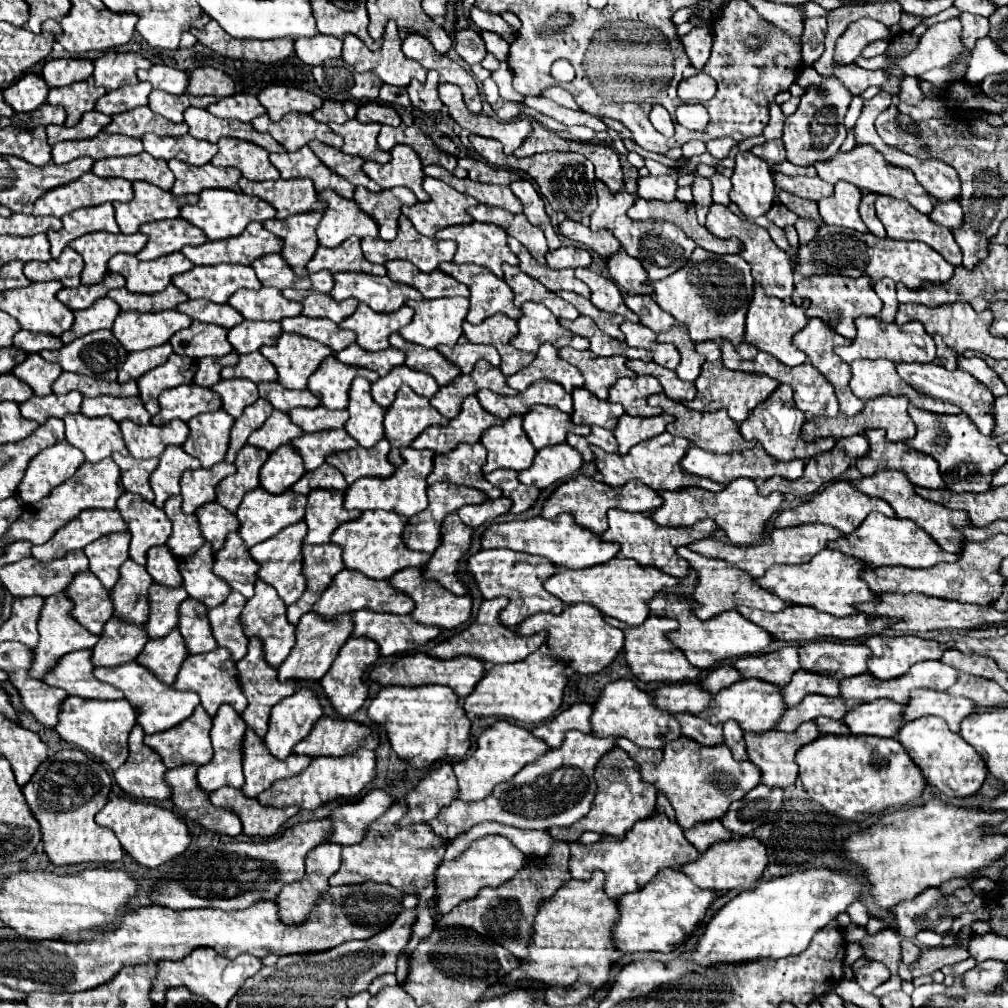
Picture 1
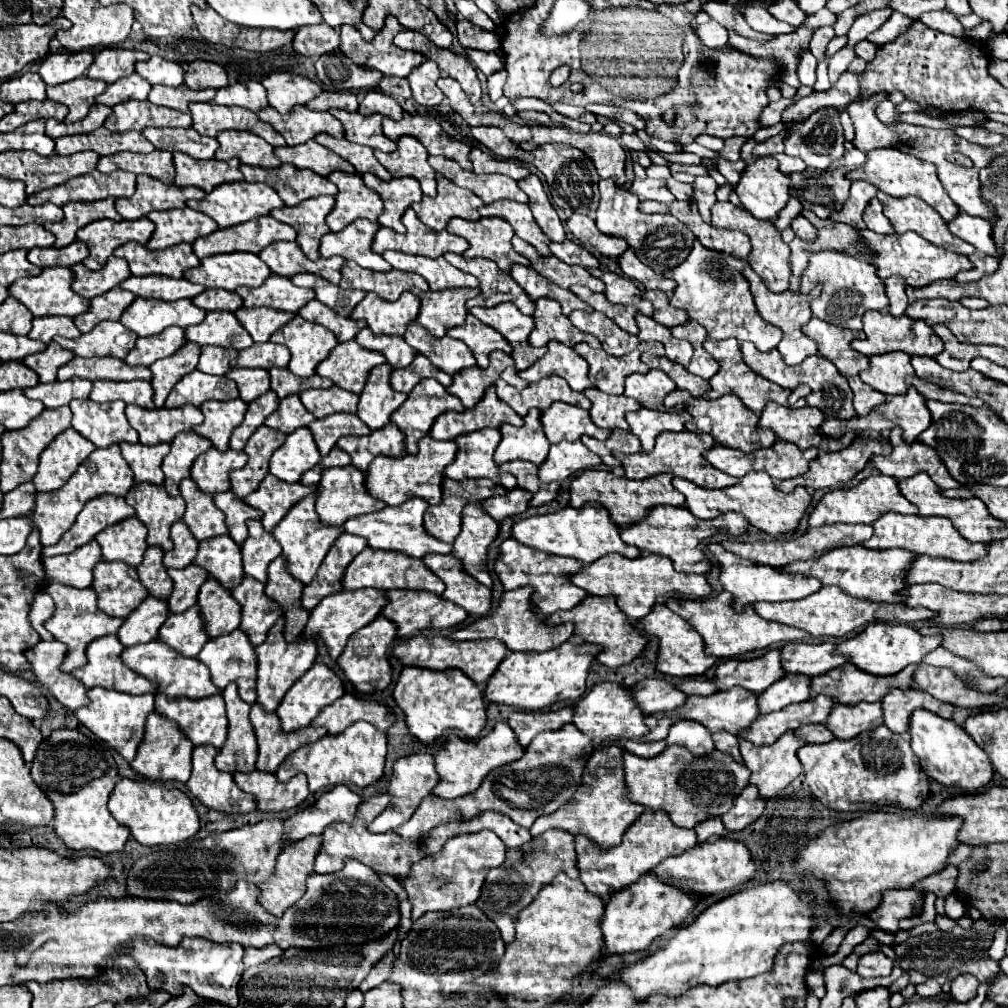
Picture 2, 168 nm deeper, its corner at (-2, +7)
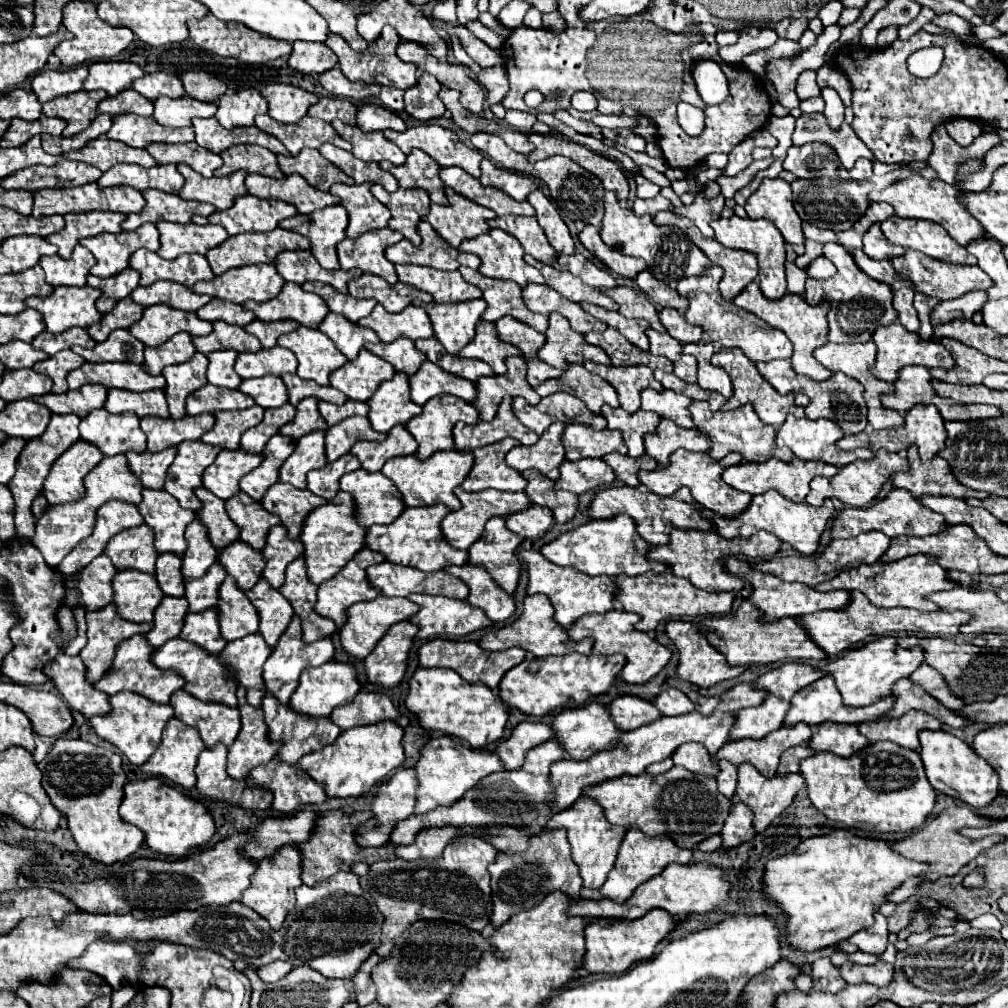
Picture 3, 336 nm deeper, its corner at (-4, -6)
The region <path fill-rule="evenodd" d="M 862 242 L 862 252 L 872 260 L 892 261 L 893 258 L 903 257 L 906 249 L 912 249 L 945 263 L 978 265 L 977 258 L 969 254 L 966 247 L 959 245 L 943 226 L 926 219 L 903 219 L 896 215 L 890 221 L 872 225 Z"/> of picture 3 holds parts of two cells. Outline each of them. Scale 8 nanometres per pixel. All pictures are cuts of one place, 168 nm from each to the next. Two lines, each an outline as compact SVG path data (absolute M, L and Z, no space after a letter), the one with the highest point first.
M892 217L879 224L884 238L903 249L912 249L934 260L956 265L978 265L977 258L958 244L943 226L926 219Z
M879 224L872 225L862 238L862 252L872 260L892 261L893 258L903 257L906 249L894 245L884 238Z

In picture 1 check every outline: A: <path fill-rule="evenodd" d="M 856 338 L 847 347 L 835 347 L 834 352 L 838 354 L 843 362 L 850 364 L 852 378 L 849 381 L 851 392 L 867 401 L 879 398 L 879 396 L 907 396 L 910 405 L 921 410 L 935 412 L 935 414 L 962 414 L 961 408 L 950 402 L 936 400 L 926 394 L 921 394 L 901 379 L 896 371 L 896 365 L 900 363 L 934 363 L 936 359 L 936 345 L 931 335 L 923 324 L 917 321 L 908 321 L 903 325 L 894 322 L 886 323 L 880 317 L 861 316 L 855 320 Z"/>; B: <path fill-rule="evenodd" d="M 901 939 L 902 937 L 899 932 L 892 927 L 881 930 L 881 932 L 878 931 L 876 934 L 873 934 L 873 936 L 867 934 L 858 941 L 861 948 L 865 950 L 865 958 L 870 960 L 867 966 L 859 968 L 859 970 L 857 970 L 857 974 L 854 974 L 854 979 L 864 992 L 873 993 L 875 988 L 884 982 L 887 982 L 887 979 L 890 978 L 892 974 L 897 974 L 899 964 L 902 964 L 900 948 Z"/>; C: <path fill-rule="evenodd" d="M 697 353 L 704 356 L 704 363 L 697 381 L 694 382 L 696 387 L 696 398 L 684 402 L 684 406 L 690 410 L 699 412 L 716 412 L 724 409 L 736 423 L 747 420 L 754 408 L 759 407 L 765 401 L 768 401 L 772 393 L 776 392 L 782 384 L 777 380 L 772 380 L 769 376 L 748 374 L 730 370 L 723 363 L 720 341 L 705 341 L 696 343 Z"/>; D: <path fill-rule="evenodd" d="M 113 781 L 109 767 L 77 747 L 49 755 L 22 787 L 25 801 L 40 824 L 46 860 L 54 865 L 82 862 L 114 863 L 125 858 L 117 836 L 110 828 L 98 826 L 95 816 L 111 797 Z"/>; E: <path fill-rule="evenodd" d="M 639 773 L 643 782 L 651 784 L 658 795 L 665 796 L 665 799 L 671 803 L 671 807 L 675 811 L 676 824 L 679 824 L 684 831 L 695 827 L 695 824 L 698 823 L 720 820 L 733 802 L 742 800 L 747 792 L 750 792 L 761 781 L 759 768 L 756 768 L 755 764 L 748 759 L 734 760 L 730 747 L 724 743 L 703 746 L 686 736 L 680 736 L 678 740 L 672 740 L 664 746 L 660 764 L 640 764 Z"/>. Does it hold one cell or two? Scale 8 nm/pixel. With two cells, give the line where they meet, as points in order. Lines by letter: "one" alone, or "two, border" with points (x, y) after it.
A: two, border (849, 363), (857, 358), (868, 358), (871, 360), (883, 358), (889, 359), (896, 364)
B: two, border (870, 961), (880, 961), (891, 974)
C: one
D: one
E: one

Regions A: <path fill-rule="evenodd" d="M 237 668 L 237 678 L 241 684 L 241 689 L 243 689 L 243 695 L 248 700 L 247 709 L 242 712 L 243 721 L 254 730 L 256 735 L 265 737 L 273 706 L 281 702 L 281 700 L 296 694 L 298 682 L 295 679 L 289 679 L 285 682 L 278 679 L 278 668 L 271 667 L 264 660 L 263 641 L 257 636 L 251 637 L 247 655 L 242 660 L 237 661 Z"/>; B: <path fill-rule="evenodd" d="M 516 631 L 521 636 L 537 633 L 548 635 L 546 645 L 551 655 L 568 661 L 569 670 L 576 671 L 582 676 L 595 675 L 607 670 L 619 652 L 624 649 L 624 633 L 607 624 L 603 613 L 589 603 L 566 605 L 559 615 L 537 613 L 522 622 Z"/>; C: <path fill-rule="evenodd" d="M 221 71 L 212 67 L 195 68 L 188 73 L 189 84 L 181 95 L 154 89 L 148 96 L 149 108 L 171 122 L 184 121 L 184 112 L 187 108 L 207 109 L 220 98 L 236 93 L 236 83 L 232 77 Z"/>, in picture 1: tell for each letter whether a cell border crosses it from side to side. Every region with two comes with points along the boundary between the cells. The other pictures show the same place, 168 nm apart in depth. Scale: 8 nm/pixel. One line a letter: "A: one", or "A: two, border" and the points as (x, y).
A: one
B: one
C: two, border (186, 91), (192, 95), (209, 94), (216, 95), (219, 98)

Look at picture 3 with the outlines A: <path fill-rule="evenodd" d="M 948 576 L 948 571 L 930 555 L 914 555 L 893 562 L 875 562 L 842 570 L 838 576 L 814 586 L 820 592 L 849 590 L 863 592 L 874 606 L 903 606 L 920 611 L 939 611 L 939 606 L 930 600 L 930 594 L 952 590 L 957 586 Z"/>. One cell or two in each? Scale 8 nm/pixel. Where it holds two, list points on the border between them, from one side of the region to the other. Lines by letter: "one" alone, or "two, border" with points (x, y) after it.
A: one

